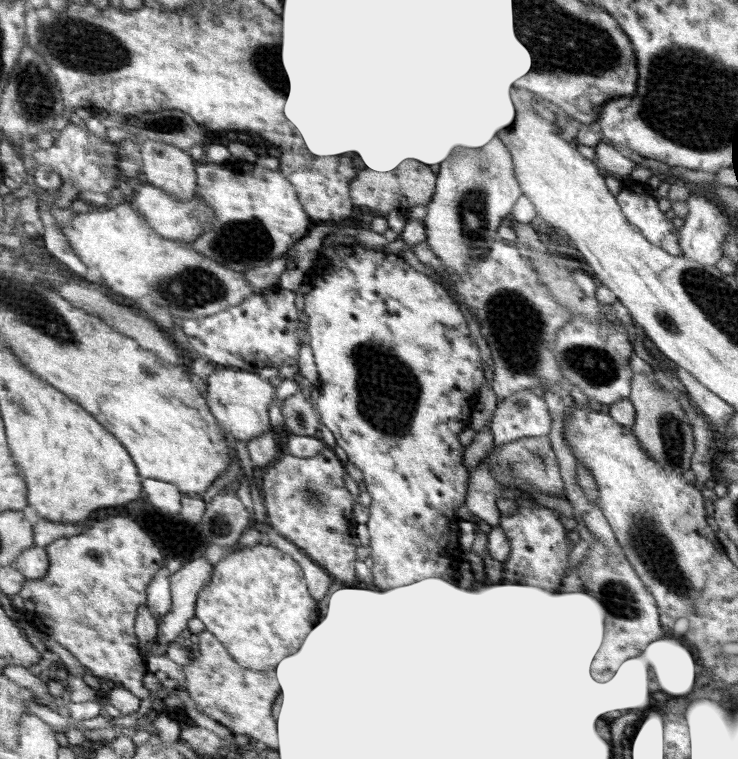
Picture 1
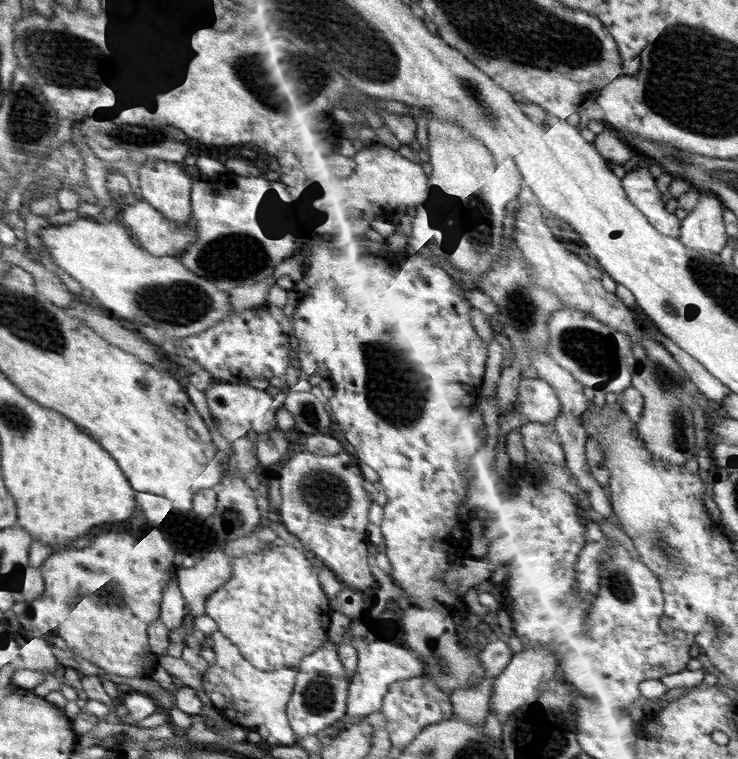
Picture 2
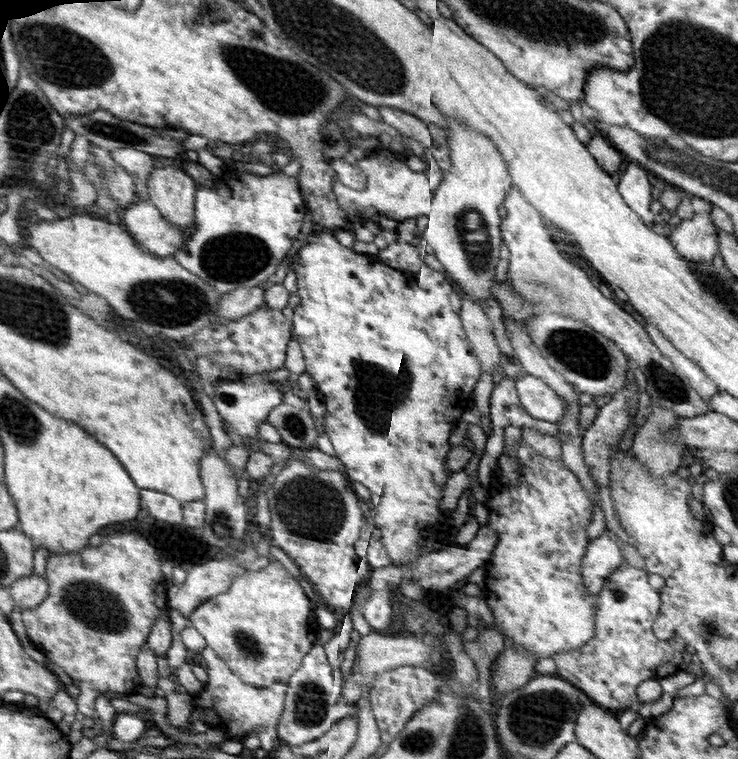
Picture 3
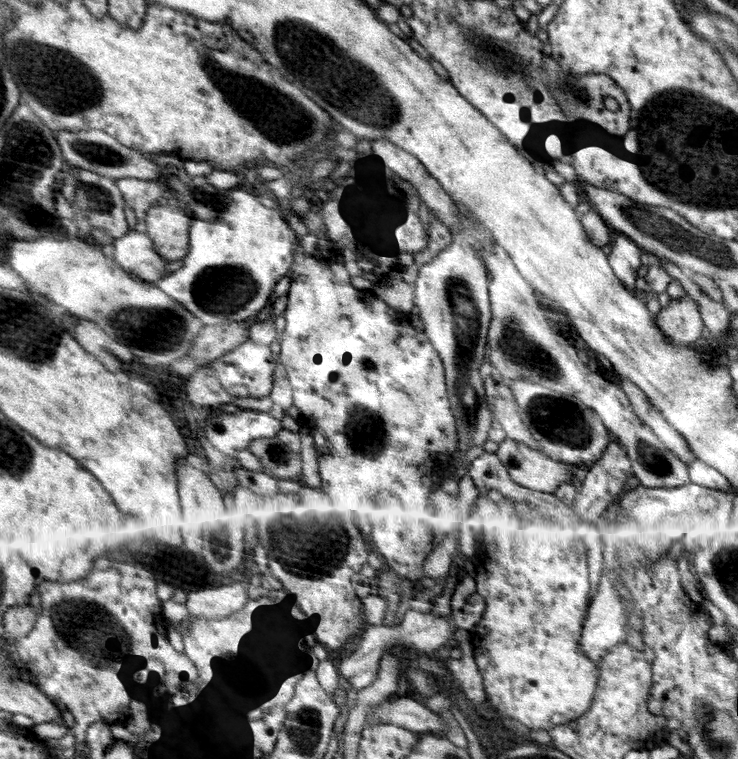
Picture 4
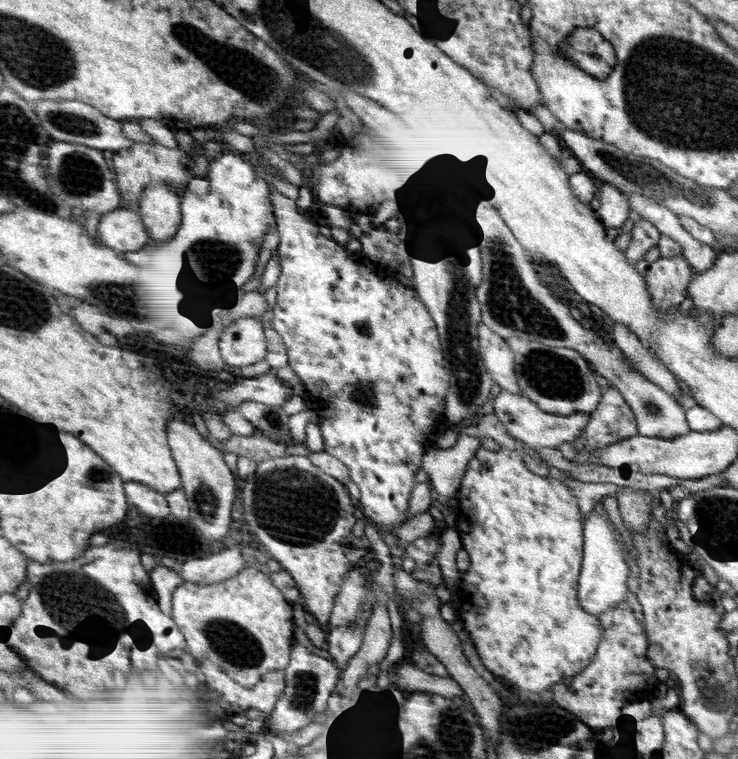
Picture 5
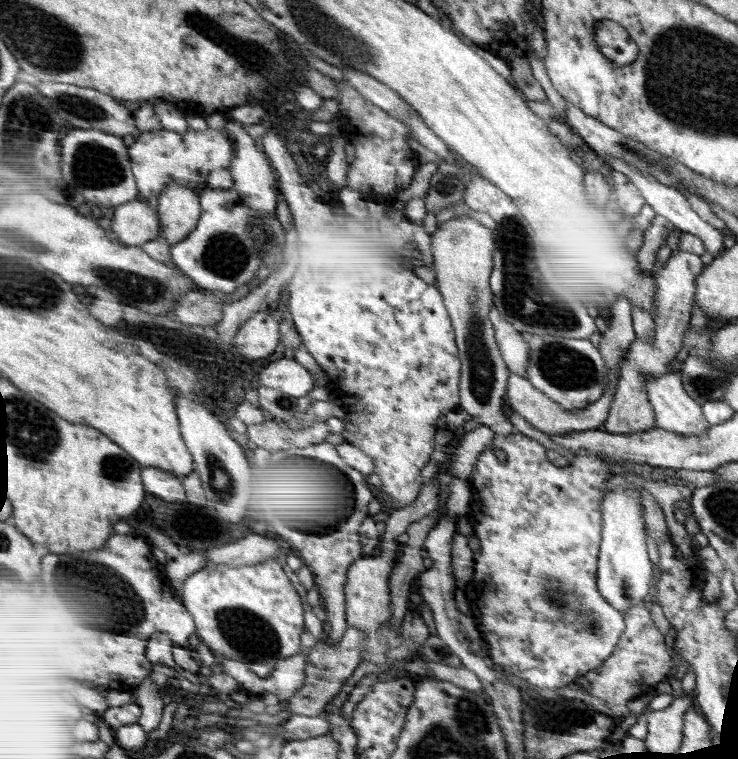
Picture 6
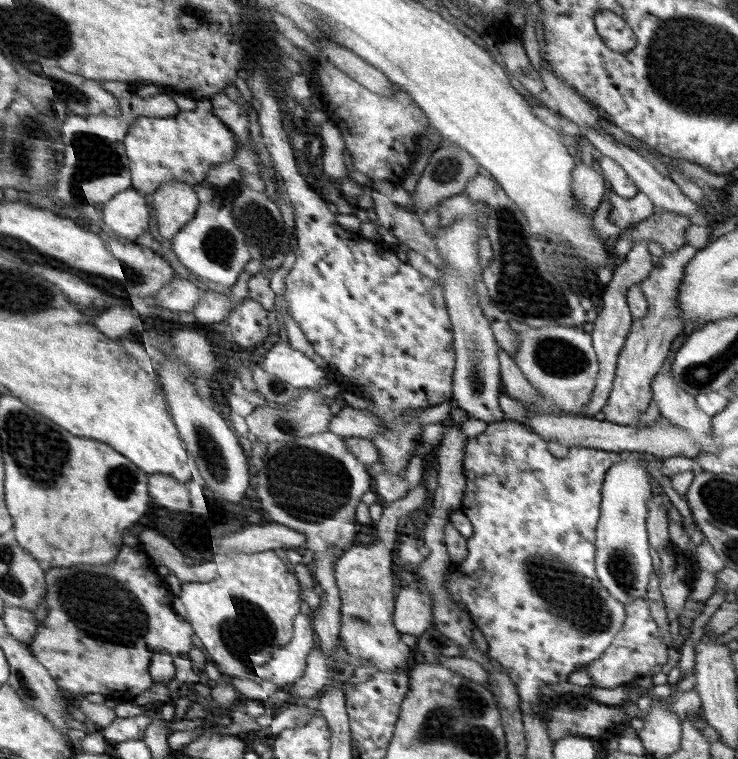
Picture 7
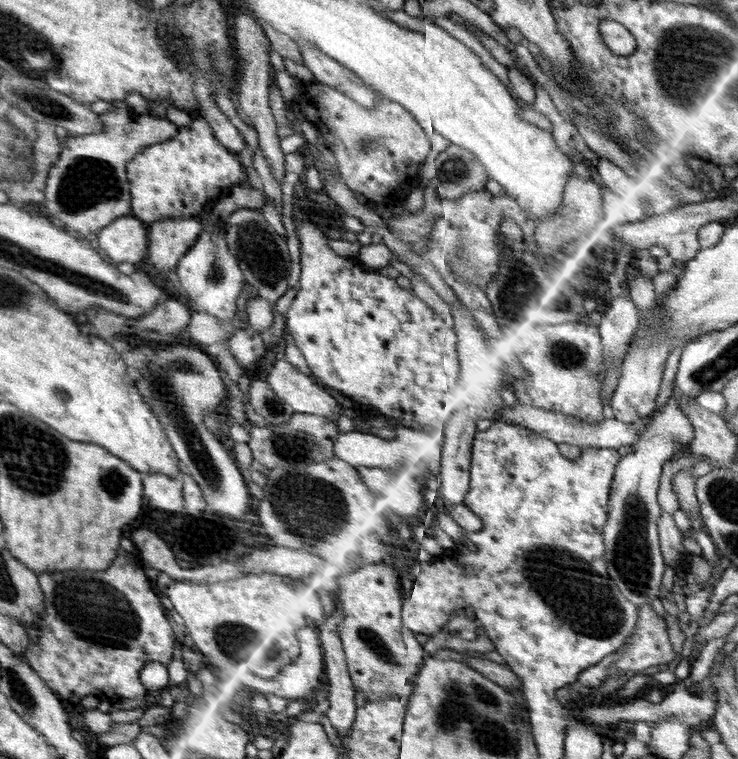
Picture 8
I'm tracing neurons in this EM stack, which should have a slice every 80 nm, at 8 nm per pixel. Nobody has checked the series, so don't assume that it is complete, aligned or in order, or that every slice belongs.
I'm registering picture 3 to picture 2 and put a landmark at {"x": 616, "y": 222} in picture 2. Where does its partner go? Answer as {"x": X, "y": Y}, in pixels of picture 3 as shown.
{"x": 611, "y": 223}

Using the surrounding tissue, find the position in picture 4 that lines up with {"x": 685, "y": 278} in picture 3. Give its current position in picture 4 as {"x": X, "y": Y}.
{"x": 673, "y": 351}

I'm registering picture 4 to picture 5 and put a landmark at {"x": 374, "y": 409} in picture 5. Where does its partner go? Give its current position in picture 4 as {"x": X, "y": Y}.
{"x": 376, "y": 447}

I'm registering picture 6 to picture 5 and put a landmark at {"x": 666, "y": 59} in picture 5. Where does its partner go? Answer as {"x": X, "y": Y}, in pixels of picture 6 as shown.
{"x": 684, "y": 51}

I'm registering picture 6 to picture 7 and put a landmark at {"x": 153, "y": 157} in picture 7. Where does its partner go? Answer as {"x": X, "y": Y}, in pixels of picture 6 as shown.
{"x": 157, "y": 168}

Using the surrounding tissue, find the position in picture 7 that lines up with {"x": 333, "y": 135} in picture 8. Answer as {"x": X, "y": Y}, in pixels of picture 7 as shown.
{"x": 333, "y": 111}

